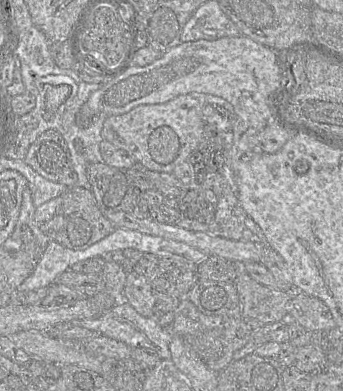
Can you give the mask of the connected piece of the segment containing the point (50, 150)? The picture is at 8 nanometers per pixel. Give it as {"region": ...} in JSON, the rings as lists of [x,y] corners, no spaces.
{"region":[[[52,129],[40,134],[29,146],[24,162],[43,178],[56,182],[64,169],[72,169],[72,159],[62,135]]]}

